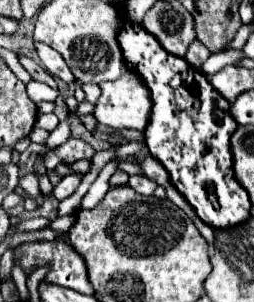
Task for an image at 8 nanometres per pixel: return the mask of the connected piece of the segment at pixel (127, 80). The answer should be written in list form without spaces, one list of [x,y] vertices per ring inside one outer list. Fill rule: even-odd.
[[[126,69],[124,75],[120,75],[120,79],[100,83],[100,89],[102,89],[102,95],[98,97],[96,109],[94,109],[94,117],[98,123],[112,129],[136,129],[136,131],[146,129],[150,119],[150,109],[152,109],[150,91],[134,71]]]

